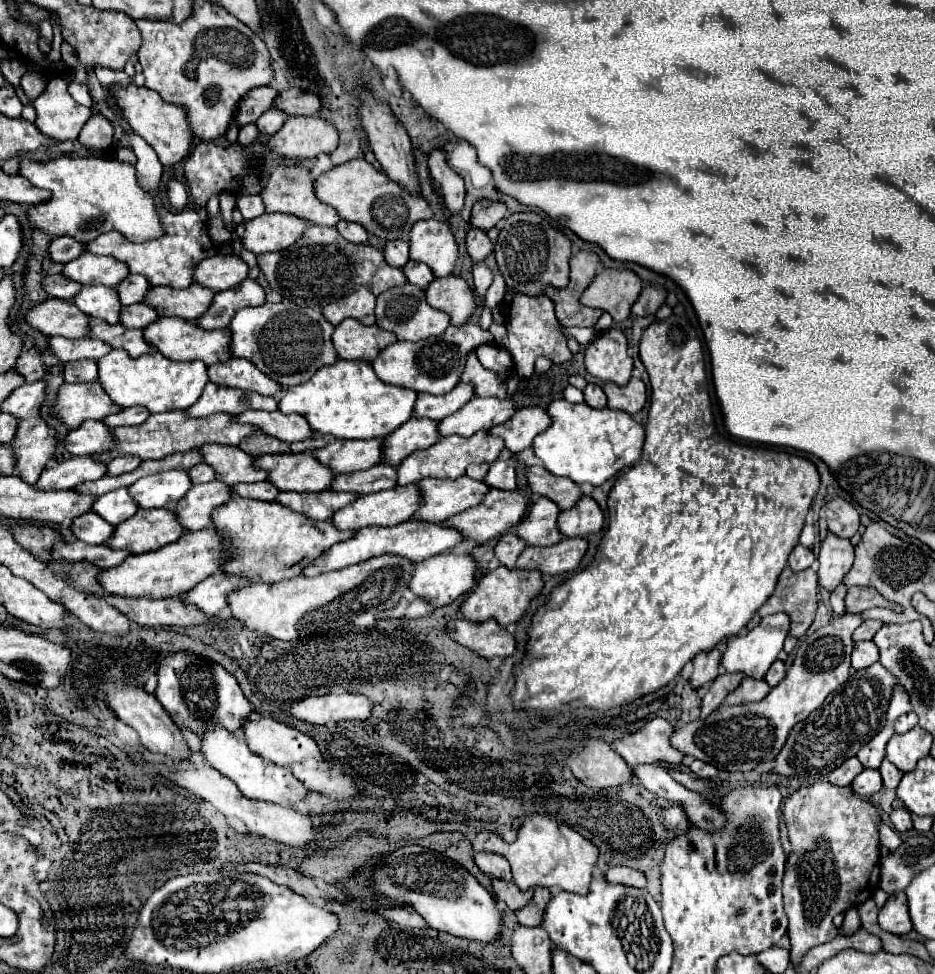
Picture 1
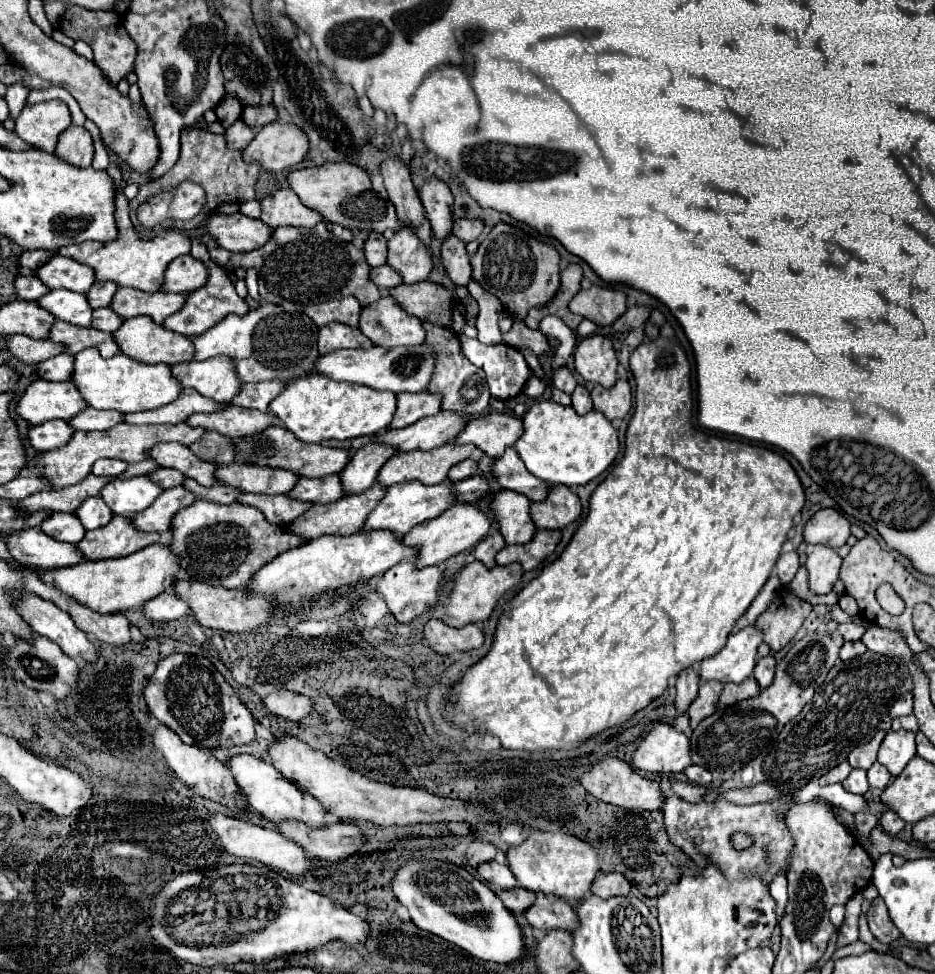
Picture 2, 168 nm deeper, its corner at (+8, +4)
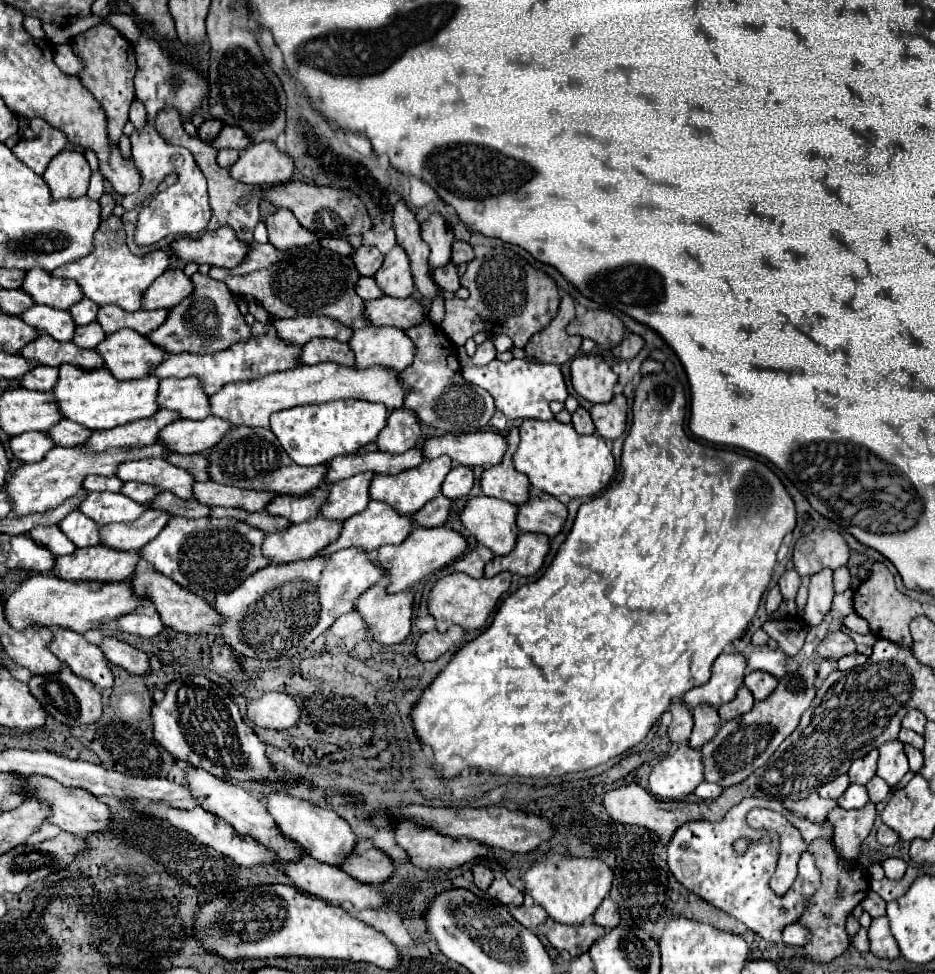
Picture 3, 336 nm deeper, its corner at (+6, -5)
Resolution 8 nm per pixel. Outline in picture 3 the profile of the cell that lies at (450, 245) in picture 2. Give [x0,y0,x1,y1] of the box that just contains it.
[432,264,460,292]

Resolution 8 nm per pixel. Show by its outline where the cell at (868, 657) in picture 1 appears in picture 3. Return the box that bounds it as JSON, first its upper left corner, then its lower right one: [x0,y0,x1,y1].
[838,652,868,670]

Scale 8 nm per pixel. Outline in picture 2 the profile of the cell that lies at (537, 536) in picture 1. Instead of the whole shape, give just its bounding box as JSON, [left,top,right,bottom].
[492,491,536,543]

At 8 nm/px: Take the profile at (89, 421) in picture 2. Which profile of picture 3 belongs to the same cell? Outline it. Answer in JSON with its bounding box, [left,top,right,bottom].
[46,418,92,446]

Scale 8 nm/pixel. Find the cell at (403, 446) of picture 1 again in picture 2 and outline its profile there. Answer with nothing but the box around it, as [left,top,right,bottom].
[340,437,398,493]

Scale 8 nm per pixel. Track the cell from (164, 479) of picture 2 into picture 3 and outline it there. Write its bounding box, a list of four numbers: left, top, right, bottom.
[120,482,158,504]

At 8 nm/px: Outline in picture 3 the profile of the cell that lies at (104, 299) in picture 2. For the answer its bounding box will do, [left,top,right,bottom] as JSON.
[68,298,98,326]

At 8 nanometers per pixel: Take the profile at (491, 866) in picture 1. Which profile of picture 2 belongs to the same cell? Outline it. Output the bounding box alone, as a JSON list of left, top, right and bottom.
[476,861,516,889]

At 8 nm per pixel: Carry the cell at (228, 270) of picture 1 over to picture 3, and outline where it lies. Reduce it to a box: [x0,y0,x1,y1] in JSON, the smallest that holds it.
[142,270,192,310]

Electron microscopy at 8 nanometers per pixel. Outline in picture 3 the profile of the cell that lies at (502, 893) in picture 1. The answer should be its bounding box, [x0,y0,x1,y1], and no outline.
[510,906,548,930]

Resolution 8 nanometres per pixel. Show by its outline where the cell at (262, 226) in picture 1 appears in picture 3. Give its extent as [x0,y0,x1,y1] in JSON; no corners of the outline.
[170,230,250,268]

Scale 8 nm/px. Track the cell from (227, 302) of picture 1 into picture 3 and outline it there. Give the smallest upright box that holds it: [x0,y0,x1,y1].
[146,272,250,354]

